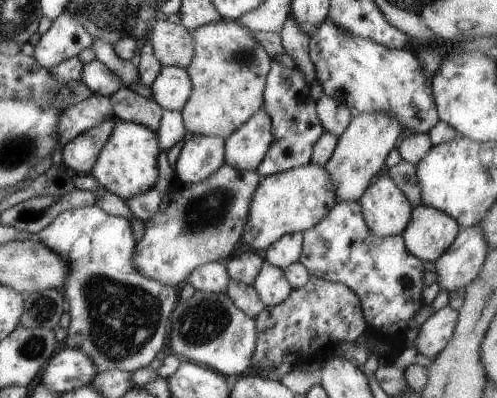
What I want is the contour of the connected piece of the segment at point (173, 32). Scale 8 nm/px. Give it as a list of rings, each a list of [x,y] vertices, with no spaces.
[[[160,20],[152,26],[151,42],[154,55],[162,66],[176,66],[186,69],[193,54],[193,32],[181,23]]]

